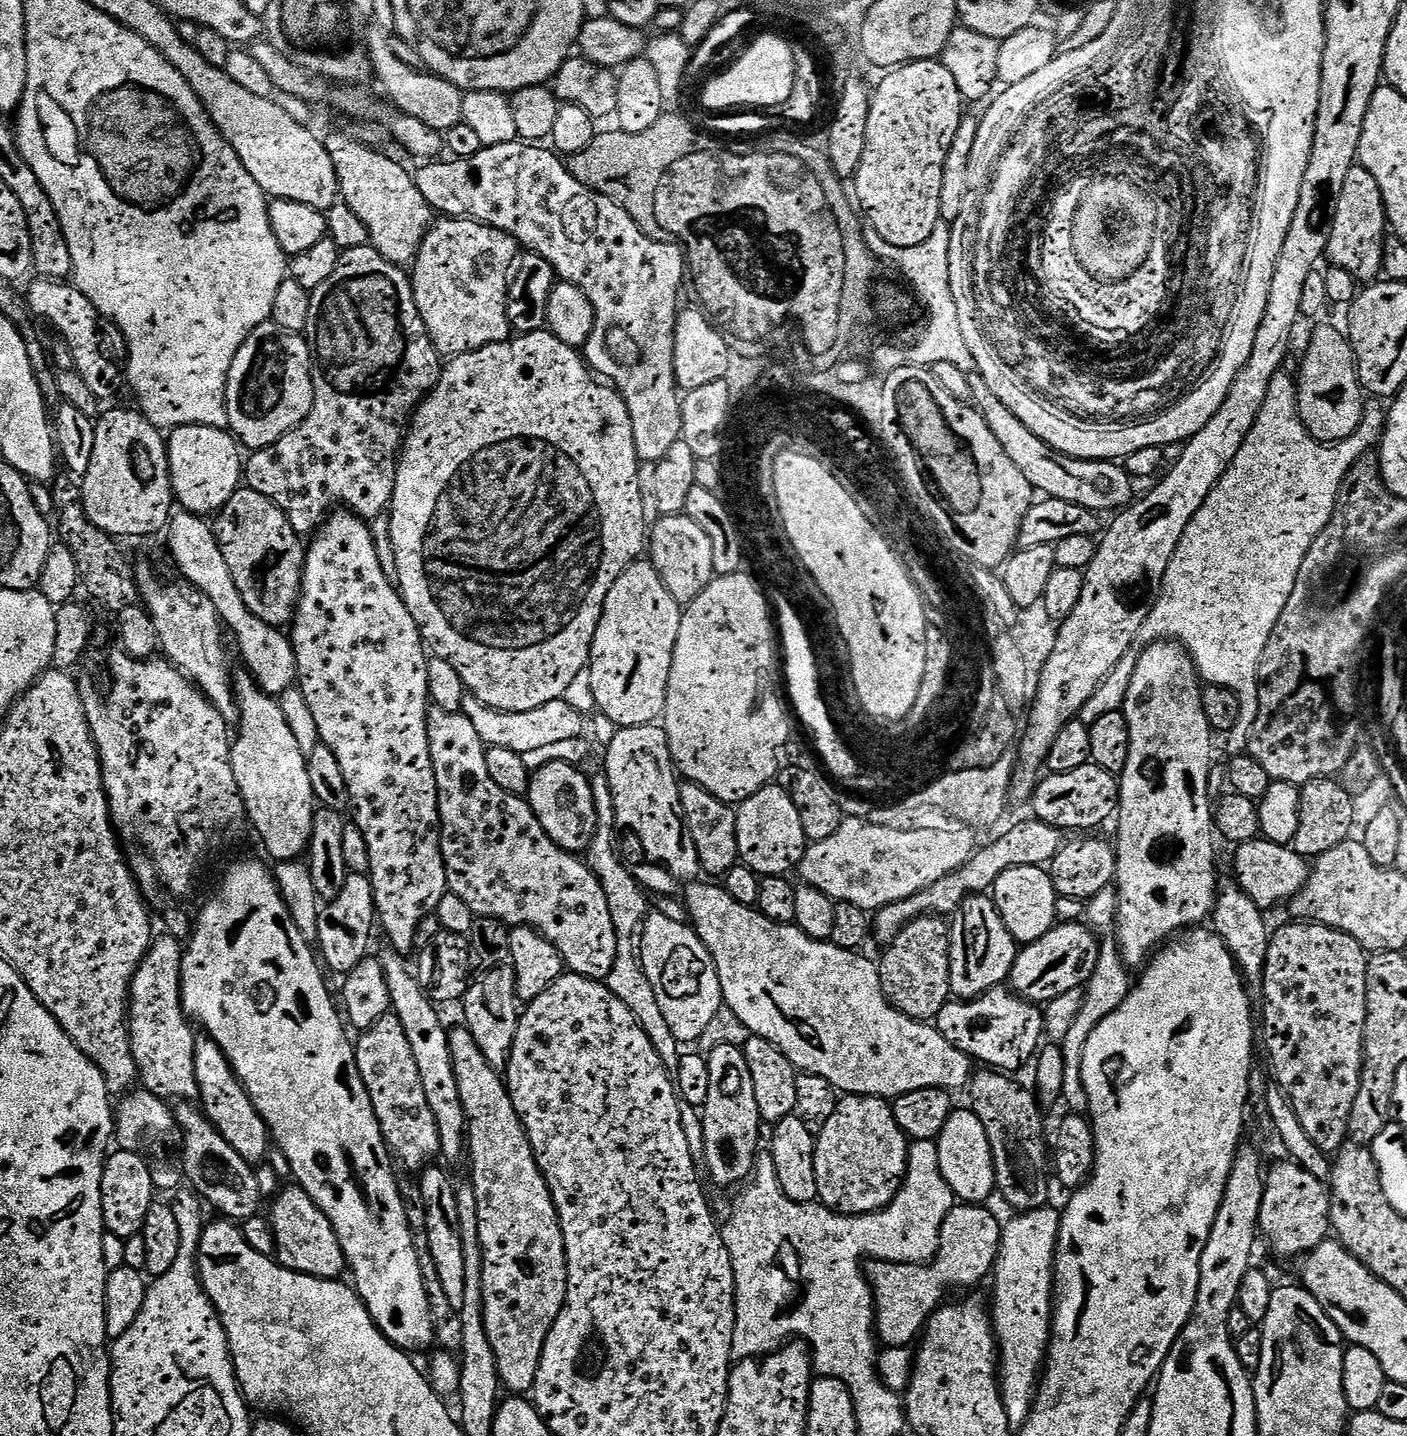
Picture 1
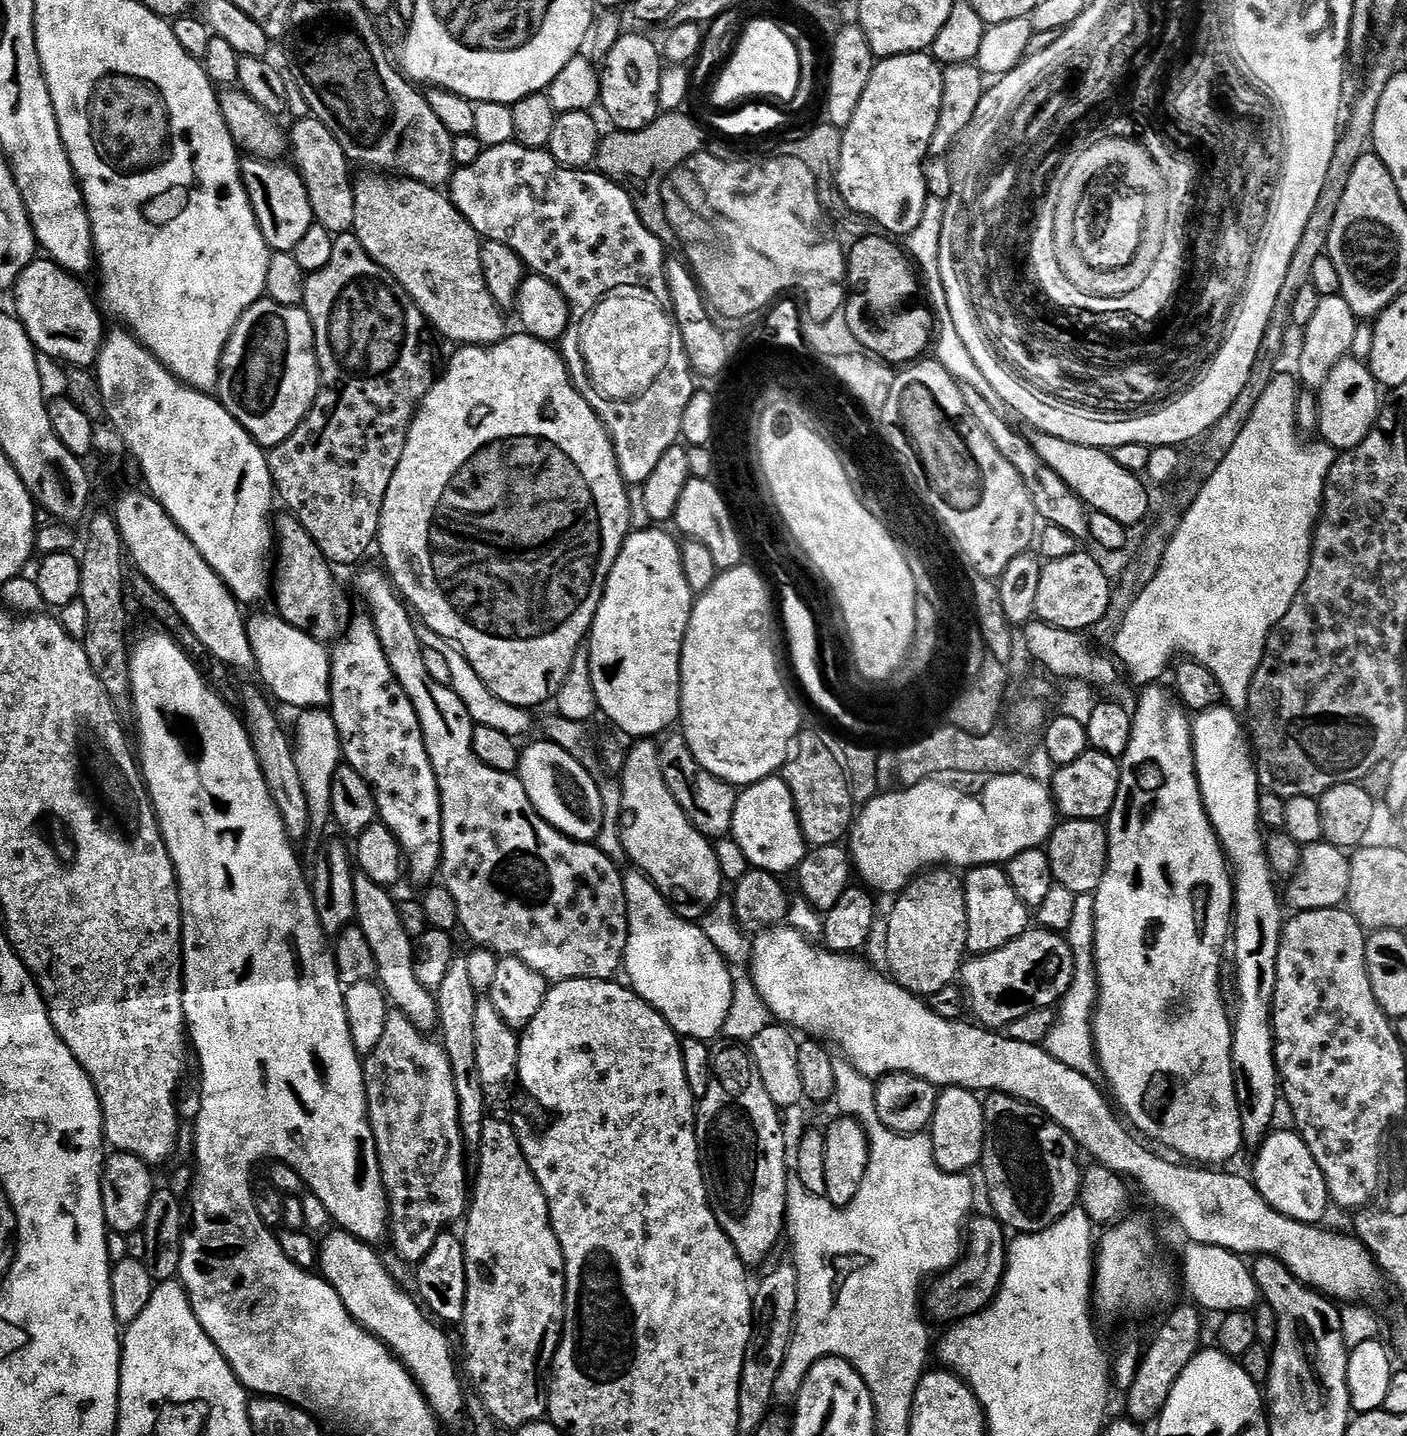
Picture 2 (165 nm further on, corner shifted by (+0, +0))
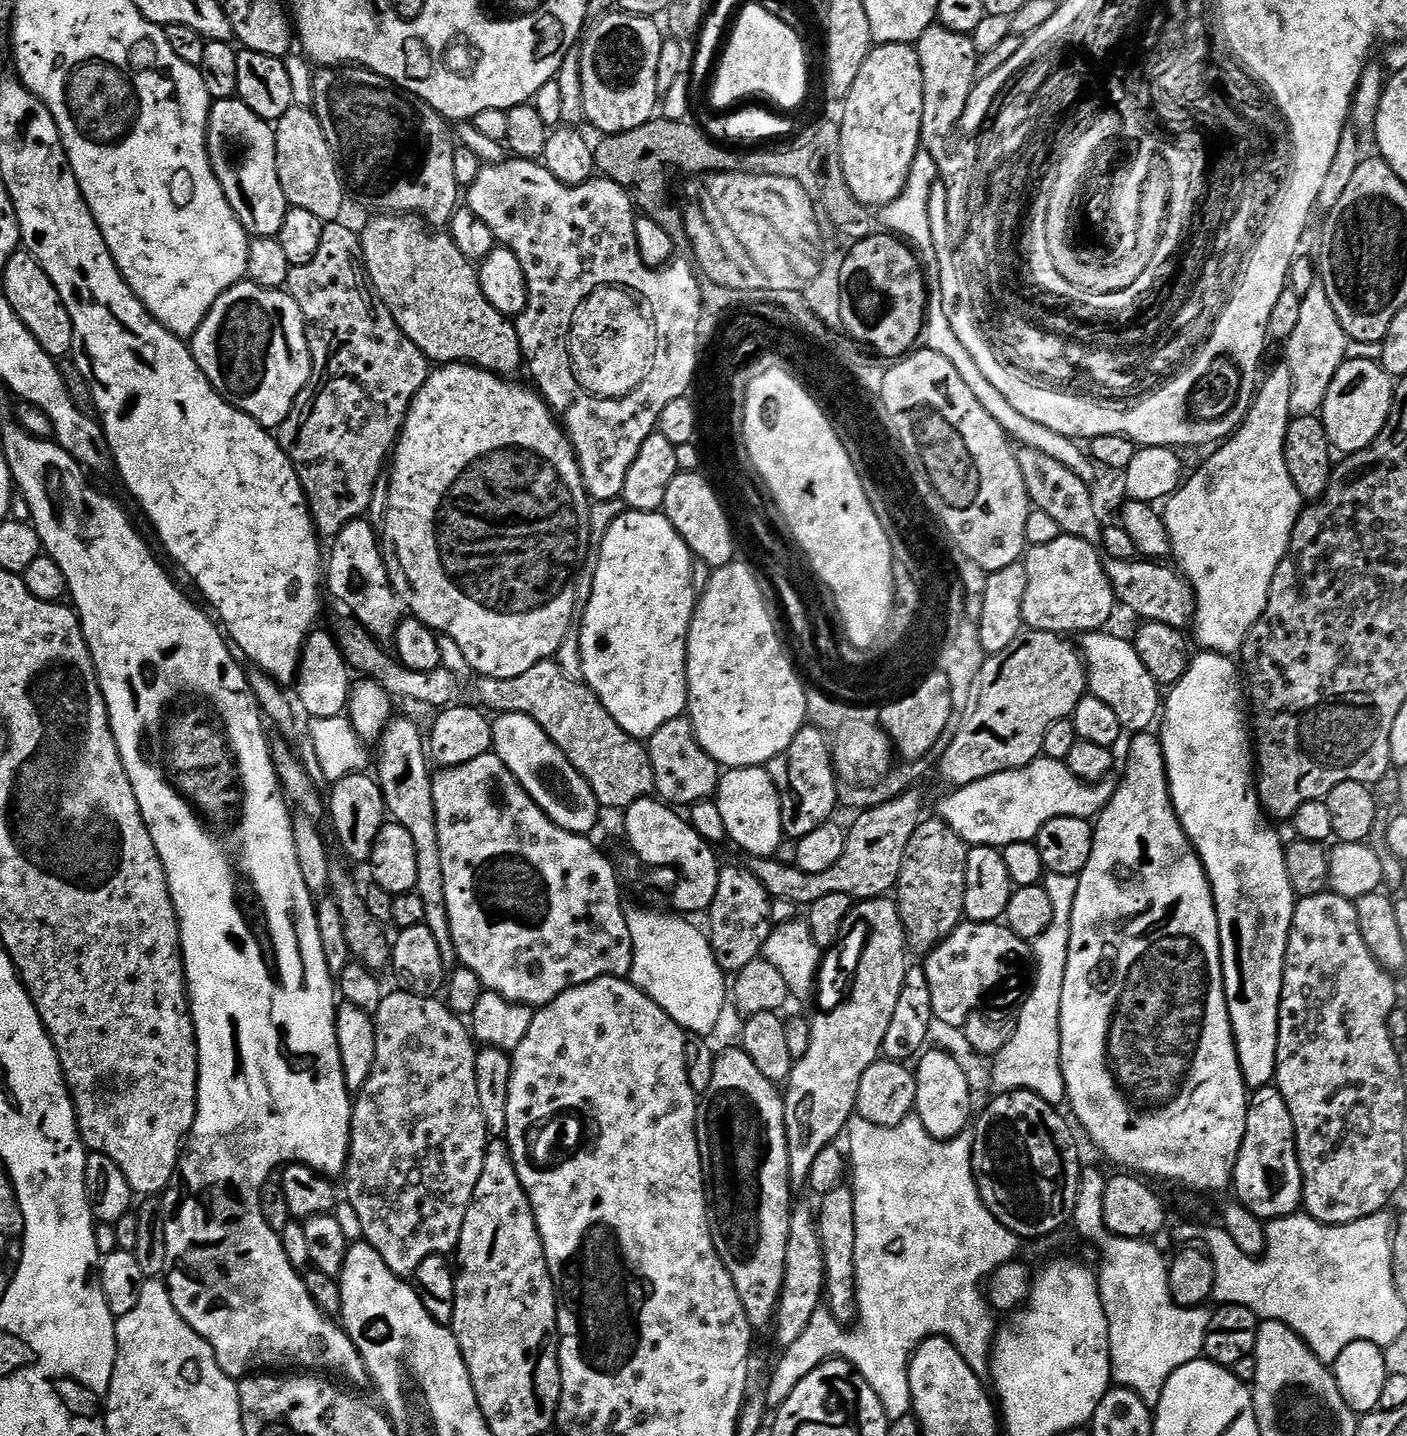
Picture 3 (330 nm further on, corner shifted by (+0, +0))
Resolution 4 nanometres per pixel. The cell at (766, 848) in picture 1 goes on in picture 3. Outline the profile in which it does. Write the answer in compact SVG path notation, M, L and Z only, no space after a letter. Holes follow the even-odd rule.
M767 767L729 768L720 777L714 797L718 811L725 822L727 839L736 843L749 857L775 857L786 840L782 826L782 806L778 790Z

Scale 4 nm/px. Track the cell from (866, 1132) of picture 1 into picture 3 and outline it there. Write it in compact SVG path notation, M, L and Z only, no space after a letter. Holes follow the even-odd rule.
M848 1186L835 1188L830 1194L826 1194L819 1201L816 1224L818 1234L821 1238L822 1254L825 1258L825 1286L824 1300L826 1301L826 1311L834 1319L845 1326L851 1325L855 1321L858 1313L856 1310L856 1234L858 1231L858 1200L852 1197L852 1192Z

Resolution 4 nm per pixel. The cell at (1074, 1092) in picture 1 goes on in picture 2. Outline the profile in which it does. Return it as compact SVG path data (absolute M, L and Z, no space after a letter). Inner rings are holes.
M1091 893L1077 896L1075 900L1070 925L1066 931L1066 939L1072 948L1077 968L1073 972L1070 986L1057 1003L1055 1018L1044 1039L1045 1051L1048 1051L1064 1065L1070 1066L1071 1069L1076 1069L1084 1075L1091 1075L1096 1068L1095 1049L1091 1034L1091 1018L1096 1006L1094 900L1095 897Z

